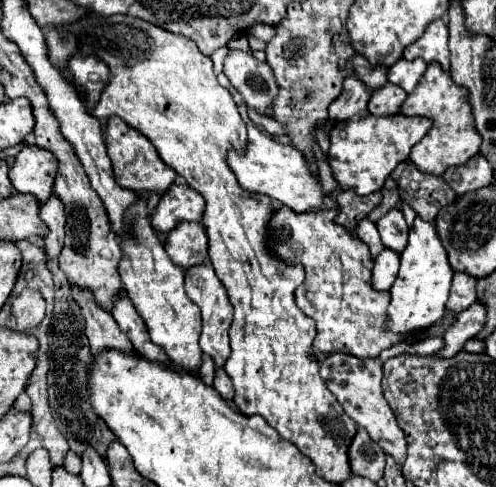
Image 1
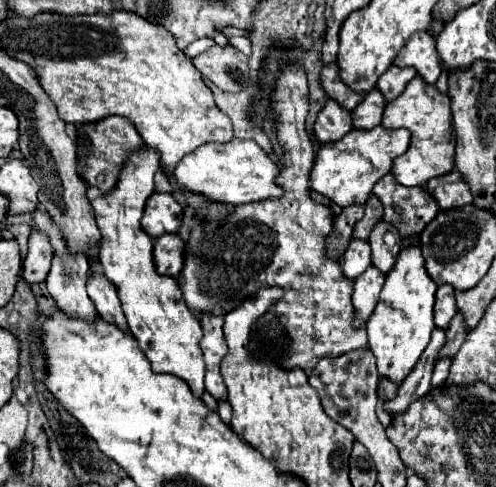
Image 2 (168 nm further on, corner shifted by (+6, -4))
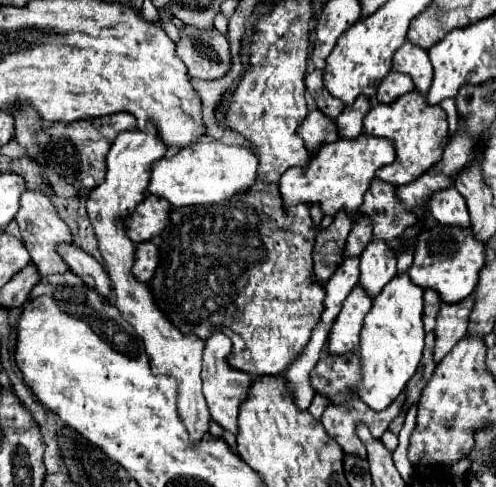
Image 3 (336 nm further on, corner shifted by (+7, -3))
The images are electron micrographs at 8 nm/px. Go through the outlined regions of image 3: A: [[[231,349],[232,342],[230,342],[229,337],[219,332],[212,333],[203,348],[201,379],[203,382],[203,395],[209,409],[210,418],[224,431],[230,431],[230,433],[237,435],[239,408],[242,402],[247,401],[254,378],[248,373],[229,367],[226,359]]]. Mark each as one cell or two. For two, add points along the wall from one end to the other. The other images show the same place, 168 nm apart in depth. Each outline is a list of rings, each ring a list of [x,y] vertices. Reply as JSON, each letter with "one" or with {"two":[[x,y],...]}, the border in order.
{"A":"one"}

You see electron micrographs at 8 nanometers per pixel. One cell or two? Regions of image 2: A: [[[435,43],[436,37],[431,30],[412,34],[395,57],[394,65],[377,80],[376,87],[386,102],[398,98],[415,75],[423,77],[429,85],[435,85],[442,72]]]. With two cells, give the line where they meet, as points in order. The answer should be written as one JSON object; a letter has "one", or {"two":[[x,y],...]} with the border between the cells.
{"A":{"two":[[394,65],[396,64],[399,67],[409,65],[418,74]]}}

